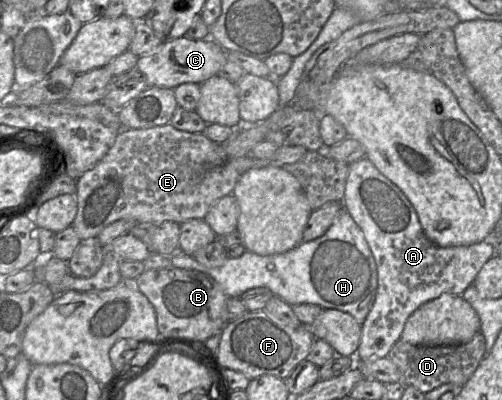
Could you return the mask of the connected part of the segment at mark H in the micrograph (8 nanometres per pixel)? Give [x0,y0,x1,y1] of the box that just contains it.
[172,210,378,325]

